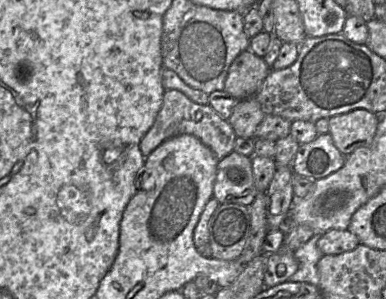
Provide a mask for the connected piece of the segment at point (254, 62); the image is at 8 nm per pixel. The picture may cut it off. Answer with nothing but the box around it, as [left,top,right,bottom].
[224,49,270,100]

